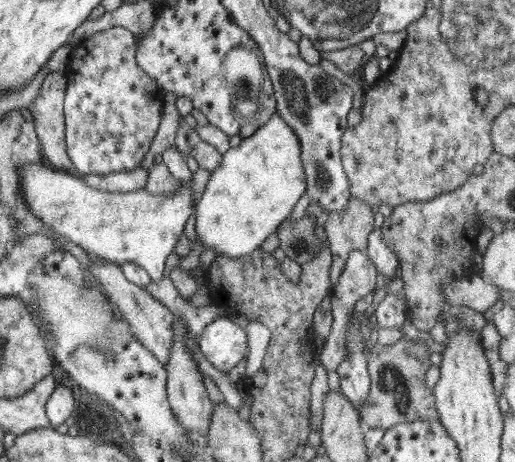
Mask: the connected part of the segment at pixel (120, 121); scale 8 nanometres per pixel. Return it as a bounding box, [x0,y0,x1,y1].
[63,27,165,176]

